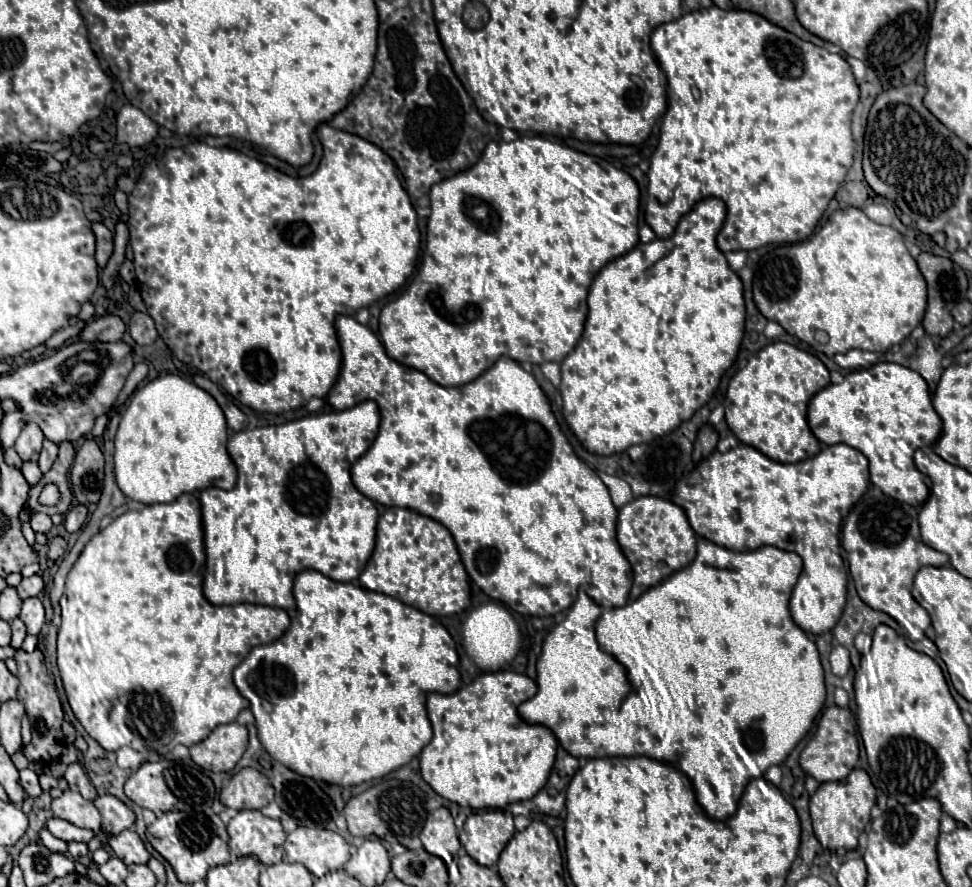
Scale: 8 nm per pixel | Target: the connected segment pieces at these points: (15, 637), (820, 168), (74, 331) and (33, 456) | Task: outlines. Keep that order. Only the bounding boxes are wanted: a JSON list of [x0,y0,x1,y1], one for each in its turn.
[[10,619,26,649],[646,5,858,251],[46,320,86,350],[16,423,44,461]]

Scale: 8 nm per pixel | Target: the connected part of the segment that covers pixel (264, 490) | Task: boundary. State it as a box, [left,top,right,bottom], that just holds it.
[200,401,378,609]

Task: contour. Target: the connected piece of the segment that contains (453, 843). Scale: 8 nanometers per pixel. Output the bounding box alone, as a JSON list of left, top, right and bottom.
[420,807,460,861]

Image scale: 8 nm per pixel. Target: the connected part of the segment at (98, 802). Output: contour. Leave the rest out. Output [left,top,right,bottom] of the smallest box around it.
[94,795,136,835]

